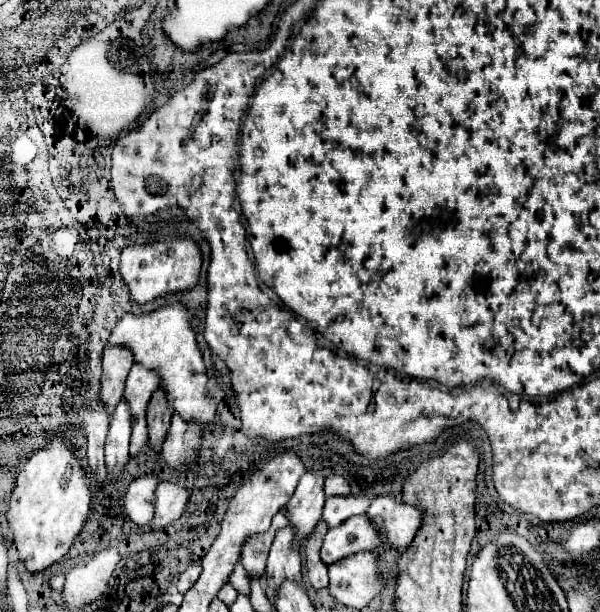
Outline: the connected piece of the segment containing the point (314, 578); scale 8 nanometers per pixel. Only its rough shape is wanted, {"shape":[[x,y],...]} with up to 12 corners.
{"shape":[[321,521],[305,543],[307,577],[313,589],[329,585],[319,557],[327,529]]}

